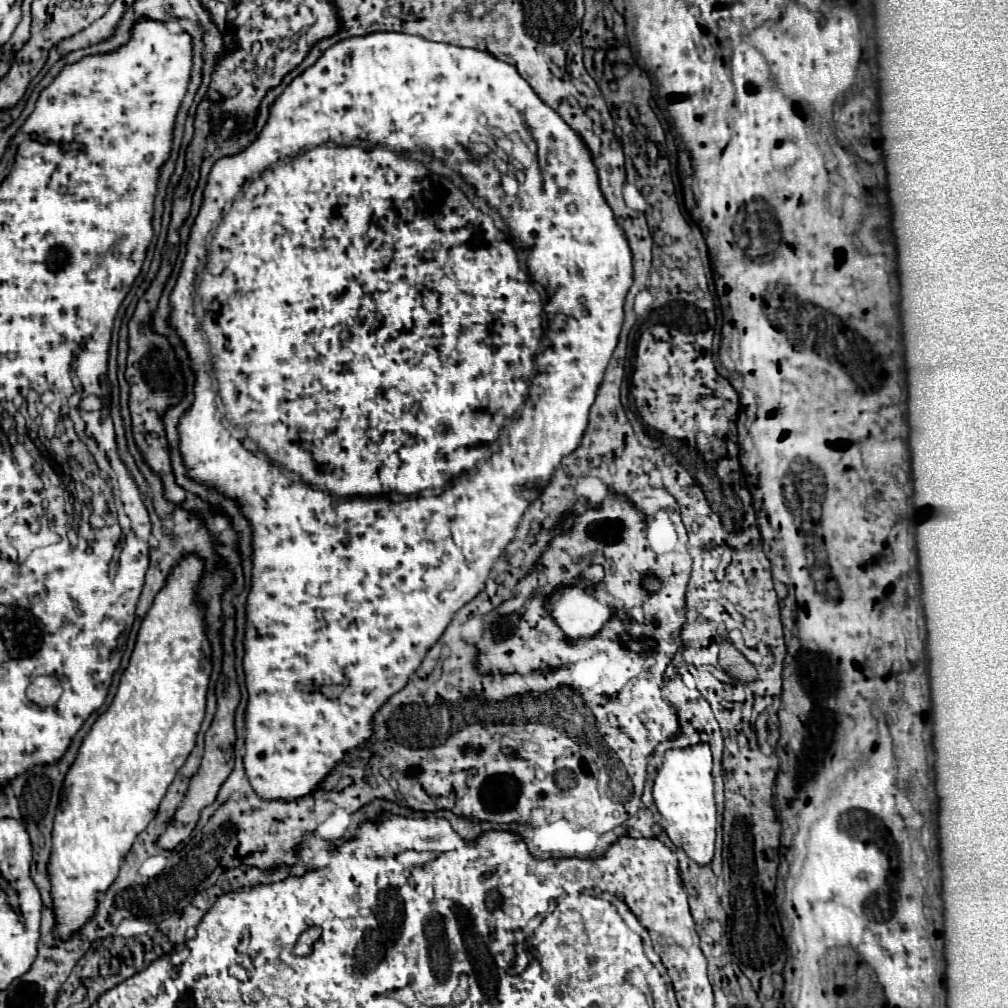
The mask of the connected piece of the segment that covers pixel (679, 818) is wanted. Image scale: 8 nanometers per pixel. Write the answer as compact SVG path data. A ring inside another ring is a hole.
M708 745L676 749L664 753L664 765L654 781L654 803L664 819L670 841L700 867L714 857L716 841L716 801L714 801L713 759Z

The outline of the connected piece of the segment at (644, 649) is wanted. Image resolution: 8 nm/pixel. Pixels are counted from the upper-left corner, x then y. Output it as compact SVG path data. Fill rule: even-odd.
M640 635L640 637L634 637L634 639L622 641L622 645L624 645L626 649L630 649L630 651L646 657L646 655L654 653L654 649L656 649L656 639L648 637L648 635Z

